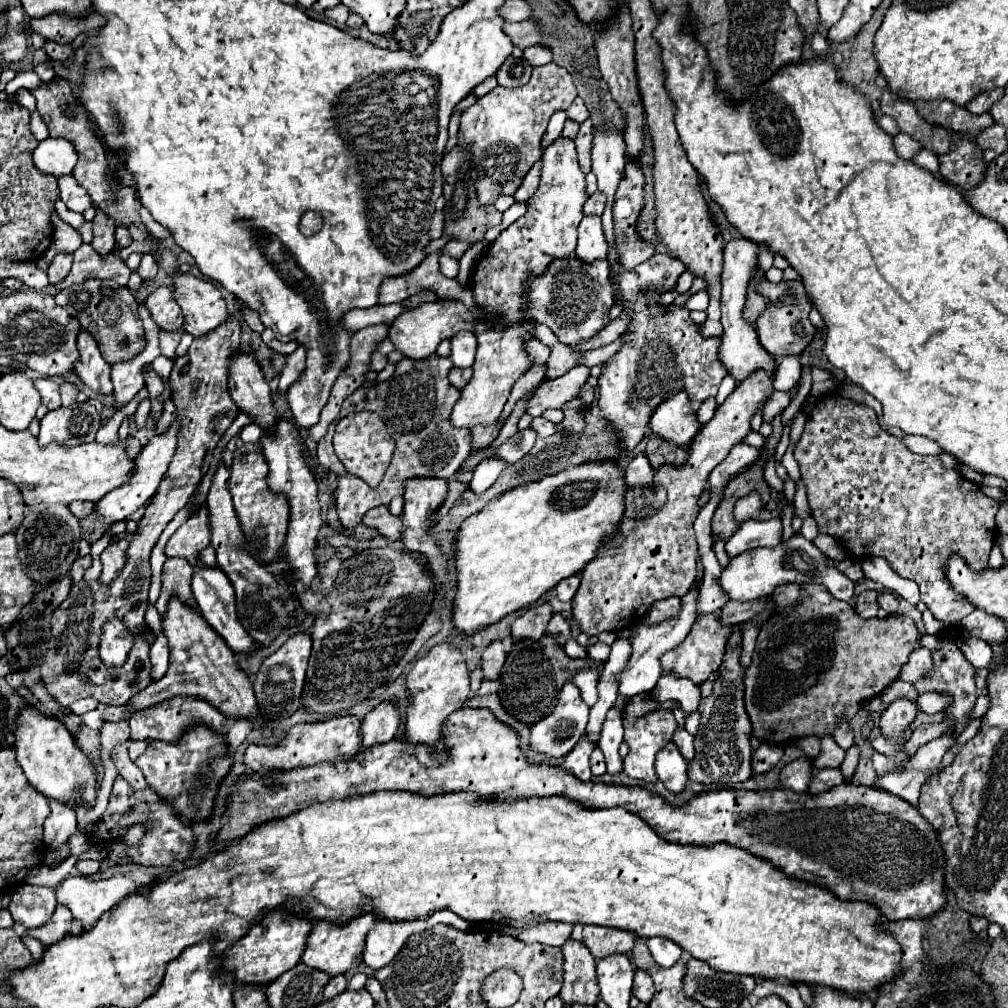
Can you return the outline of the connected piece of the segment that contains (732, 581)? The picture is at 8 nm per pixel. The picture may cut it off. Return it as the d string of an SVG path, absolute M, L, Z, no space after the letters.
M794 534L792 538L780 542L776 548L754 548L750 552L730 558L728 566L722 568L718 584L730 600L738 600L738 602L764 598L776 586L786 584L786 582L824 584L834 598L850 602L852 594L854 594L854 582L848 576L844 576L842 572L838 572L836 568L828 566L824 558L826 556L810 540L806 540L802 534Z

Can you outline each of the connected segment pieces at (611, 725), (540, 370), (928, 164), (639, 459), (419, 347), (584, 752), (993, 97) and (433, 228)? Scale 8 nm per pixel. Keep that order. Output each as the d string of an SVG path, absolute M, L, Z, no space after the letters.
M608 710L606 718L602 722L598 748L604 752L608 772L612 772L612 774L622 772L622 758L618 754L618 748L622 744L622 734L624 734L624 726L622 726L620 710Z
M538 364L538 366L532 366L532 368L528 370L528 374L522 374L522 376L520 376L520 380L516 382L516 386L512 386L512 394L510 394L510 398L508 398L508 402L506 402L500 418L498 418L496 422L502 422L502 424L506 422L506 418L508 418L510 412L514 410L516 402L522 400L528 392L532 392L532 390L542 382L544 372L546 372L546 366L544 366L544 364Z
M918 150L916 154L914 154L914 158L912 158L912 162L916 164L916 166L920 166L920 168L924 168L924 170L928 170L934 178L938 178L938 180L942 180L942 174L940 174L940 164L938 164L938 158L930 152L930 150Z
M636 456L632 462L626 466L626 476L624 484L626 486L650 486L652 484L652 466L646 456Z
M440 300L440 302L422 302L412 310L404 310L388 330L388 338L392 340L394 348L402 352L406 358L428 358L436 352L438 344L444 338L452 338L460 330L474 330L476 320L470 310L458 300Z
M586 734L580 738L580 742L572 748L572 752L566 754L562 768L566 768L570 774L578 776L580 780L590 780L592 770L590 770L590 754L596 750L596 742L592 742Z
M996 88L996 90L990 90L990 92L984 92L980 94L978 98L974 98L966 108L972 112L972 114L984 114L992 108L992 104L996 104L1000 98L1004 96L1004 88Z
M434 212L432 222L430 222L430 238L440 238L442 236L442 228L444 228L444 214L442 212Z

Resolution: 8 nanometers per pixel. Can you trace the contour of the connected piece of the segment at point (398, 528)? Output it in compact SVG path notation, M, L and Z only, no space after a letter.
M388 508L370 510L362 518L362 524L366 524L368 528L376 528L378 534L382 538L386 538L388 542L396 542L396 540L402 538L402 518L400 516L392 516L388 512Z

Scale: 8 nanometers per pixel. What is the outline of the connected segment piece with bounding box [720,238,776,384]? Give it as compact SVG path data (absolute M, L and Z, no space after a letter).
M736 238L730 240L724 246L724 270L722 270L722 346L720 346L720 360L728 368L728 372L736 378L736 384L742 382L750 372L764 368L766 372L776 370L774 358L764 352L764 348L758 342L756 328L742 320L742 308L744 308L744 298L746 298L746 286L752 276L752 272L758 266L758 244L746 238Z

